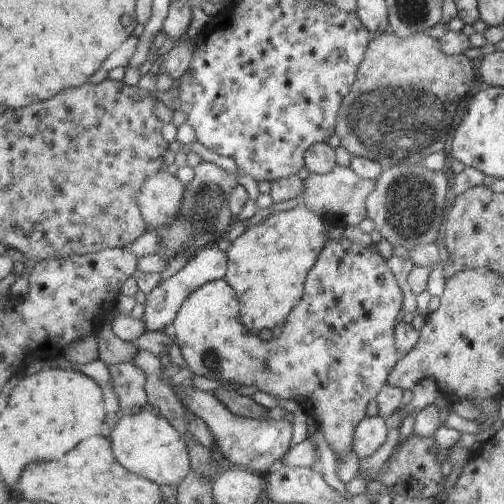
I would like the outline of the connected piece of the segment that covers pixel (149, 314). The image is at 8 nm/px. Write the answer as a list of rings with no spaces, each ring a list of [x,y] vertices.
[[[216,245],[204,247],[198,255],[188,260],[187,265],[173,277],[164,280],[158,288],[155,288],[147,295],[145,306],[144,322],[147,331],[166,331],[172,330],[179,312],[191,294],[194,294],[201,286],[206,283],[217,281],[224,278],[227,271],[227,253],[219,249]]]

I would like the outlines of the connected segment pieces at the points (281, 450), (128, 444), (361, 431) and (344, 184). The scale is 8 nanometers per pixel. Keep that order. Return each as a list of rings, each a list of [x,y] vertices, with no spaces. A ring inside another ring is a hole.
[[[178,385],[177,394],[189,410],[208,425],[214,442],[217,443],[217,452],[226,465],[244,468],[264,476],[269,470],[279,465],[288,452],[293,429],[293,425],[288,421],[274,419],[259,421],[236,416],[212,393],[201,391],[196,387]]]
[[[143,408],[137,414],[126,412],[110,436],[116,456],[128,470],[152,482],[178,486],[192,474],[193,466],[188,443],[181,432],[162,414]]]
[[[382,416],[364,417],[355,428],[353,450],[359,458],[374,454],[387,439],[387,426]]]
[[[336,164],[333,170],[325,175],[310,173],[309,178],[304,180],[304,184],[305,190],[298,198],[283,203],[273,203],[267,209],[260,207],[254,216],[246,220],[246,224],[250,227],[256,226],[264,222],[270,215],[289,211],[302,205],[306,205],[309,209],[318,213],[330,225],[343,229],[347,226],[358,226],[362,220],[368,217],[365,202],[368,195],[373,191],[375,182],[361,177],[350,167],[341,167]]]

